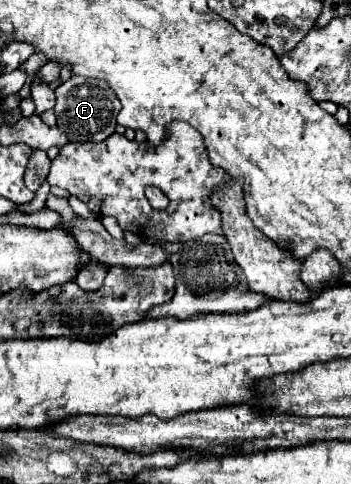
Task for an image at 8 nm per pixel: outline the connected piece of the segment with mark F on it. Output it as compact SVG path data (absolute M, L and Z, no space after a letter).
M72 76L68 82L62 82L56 88L56 106L54 106L58 126L70 142L102 142L106 136L114 134L116 116L120 112L118 96L106 86L106 82L98 82L94 78Z

